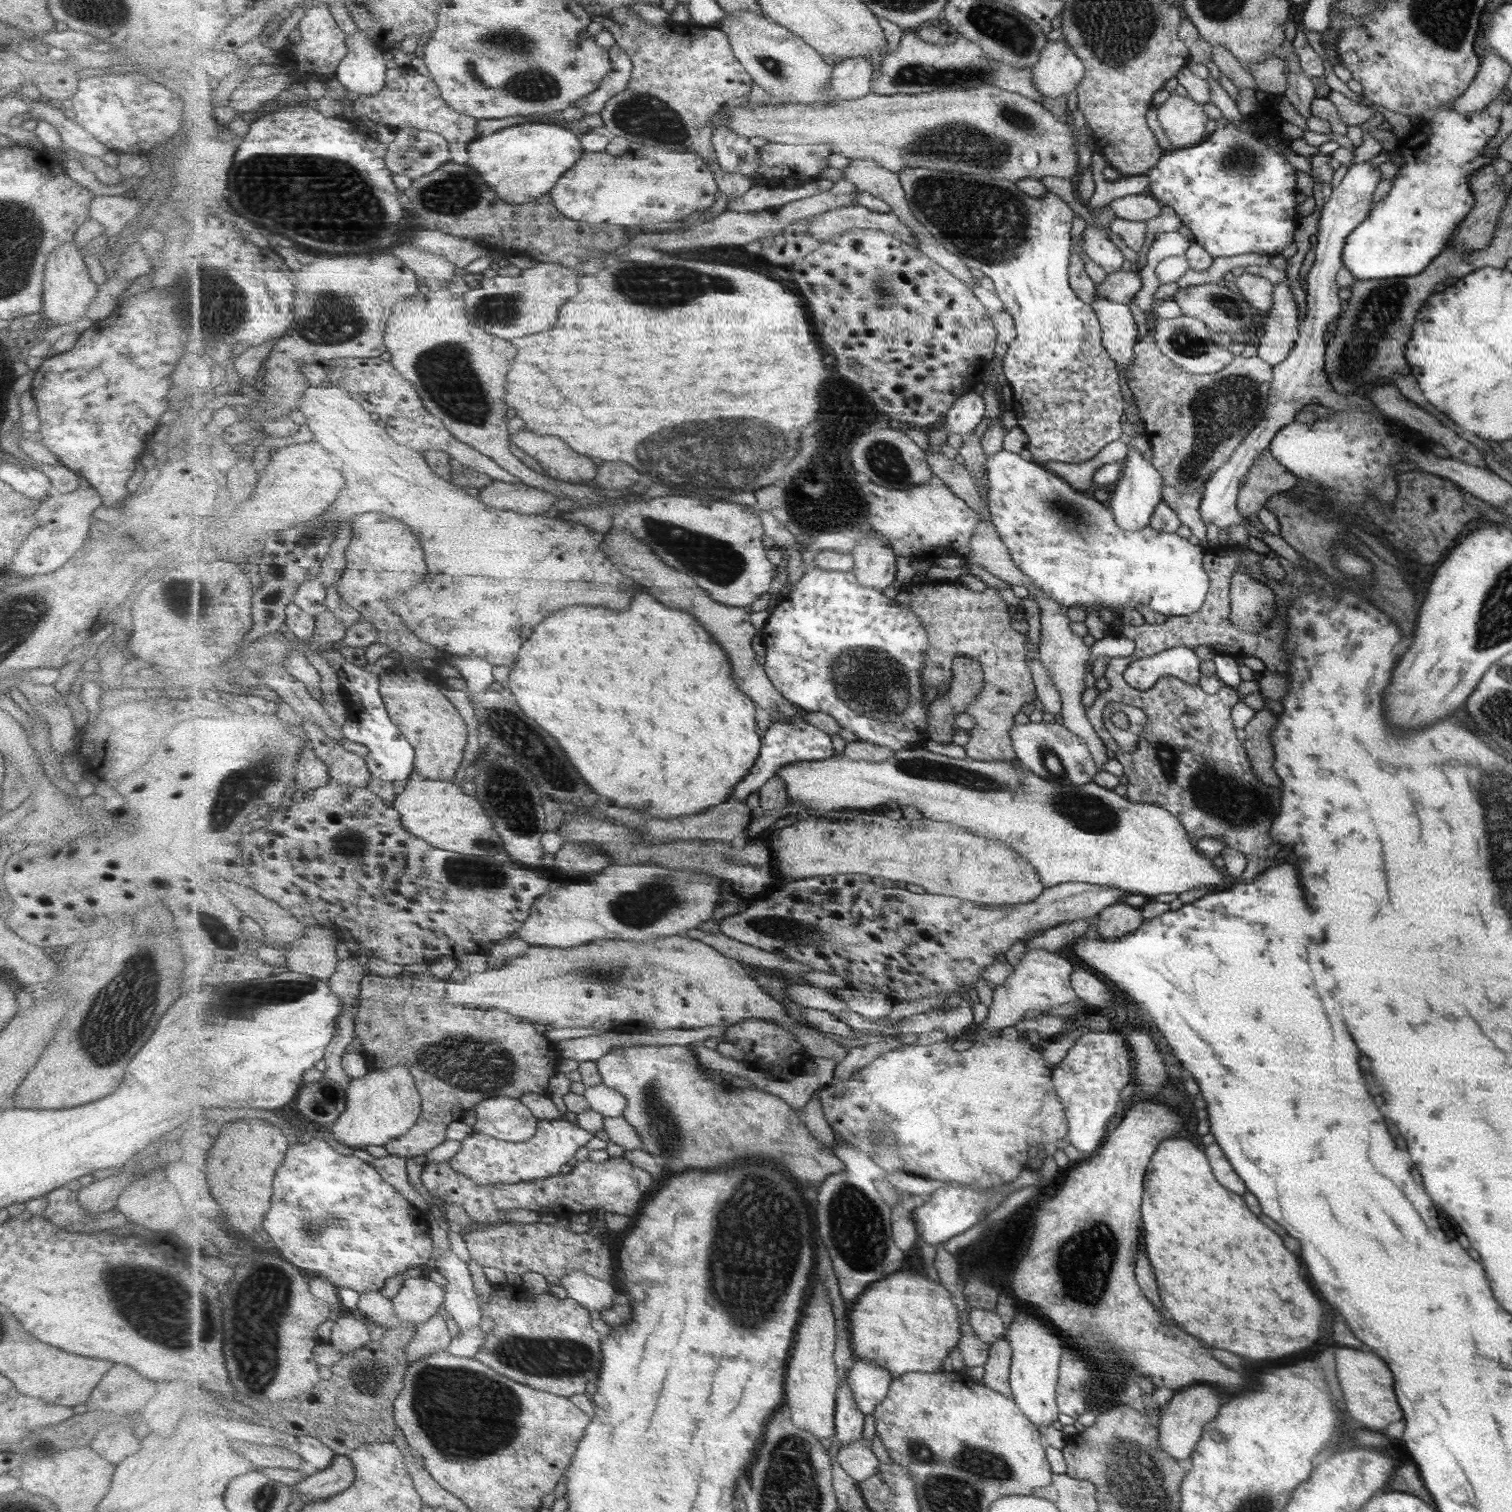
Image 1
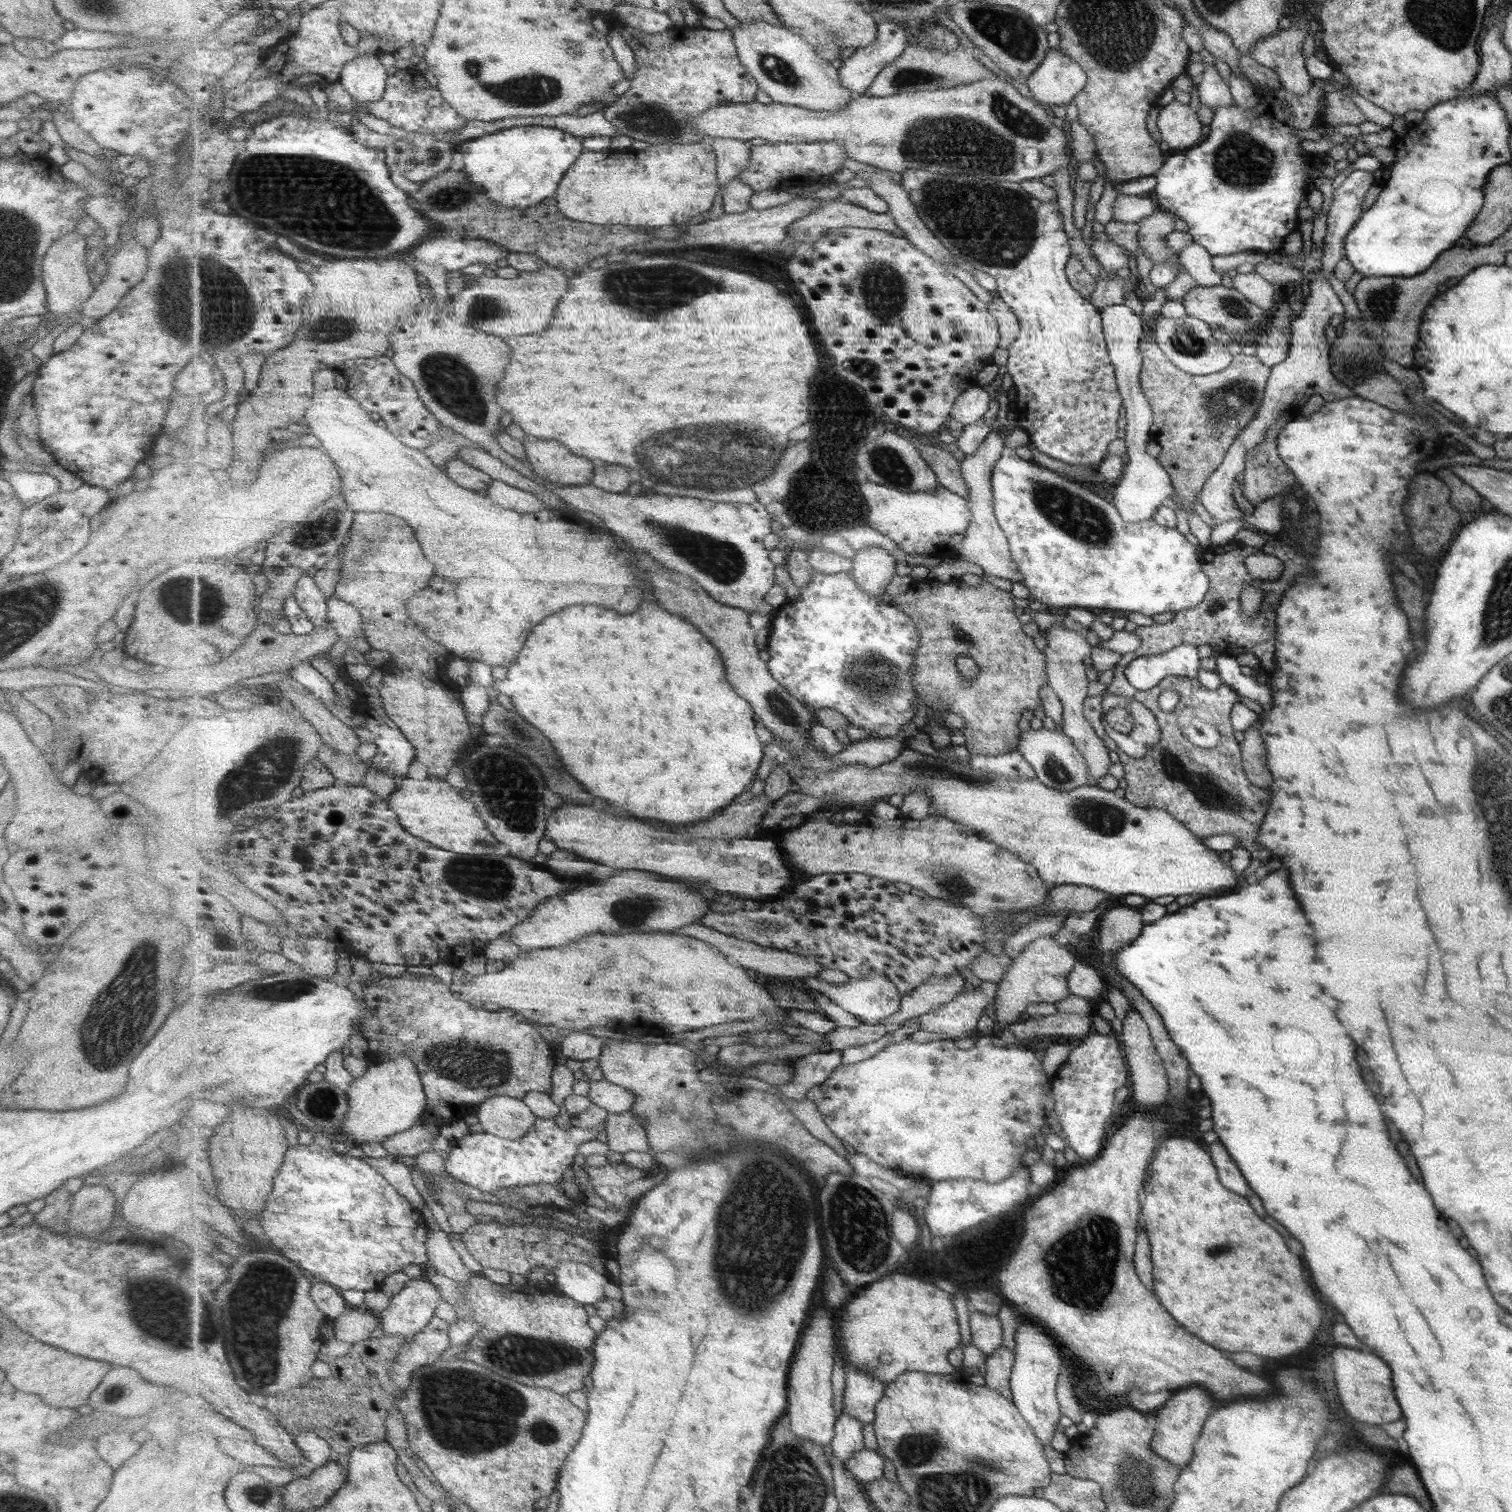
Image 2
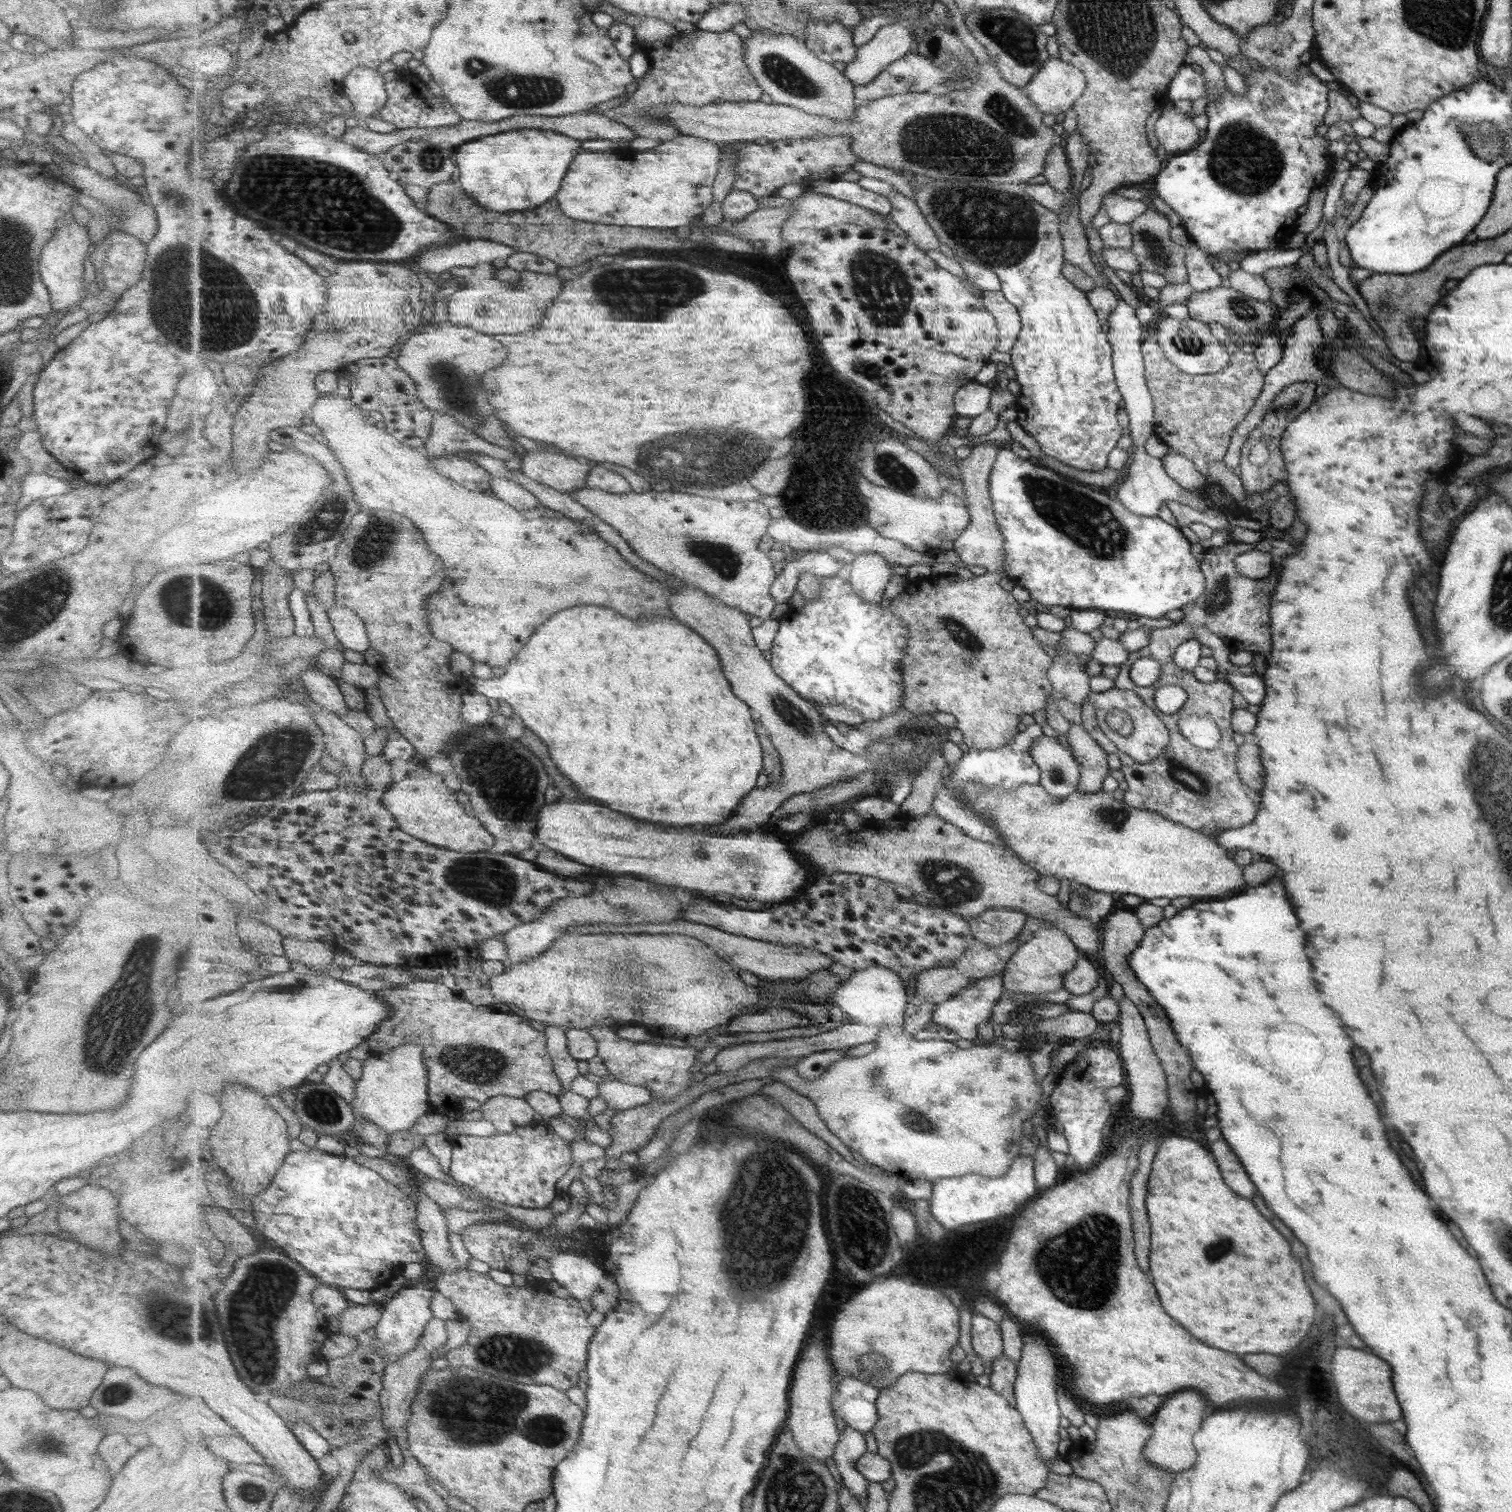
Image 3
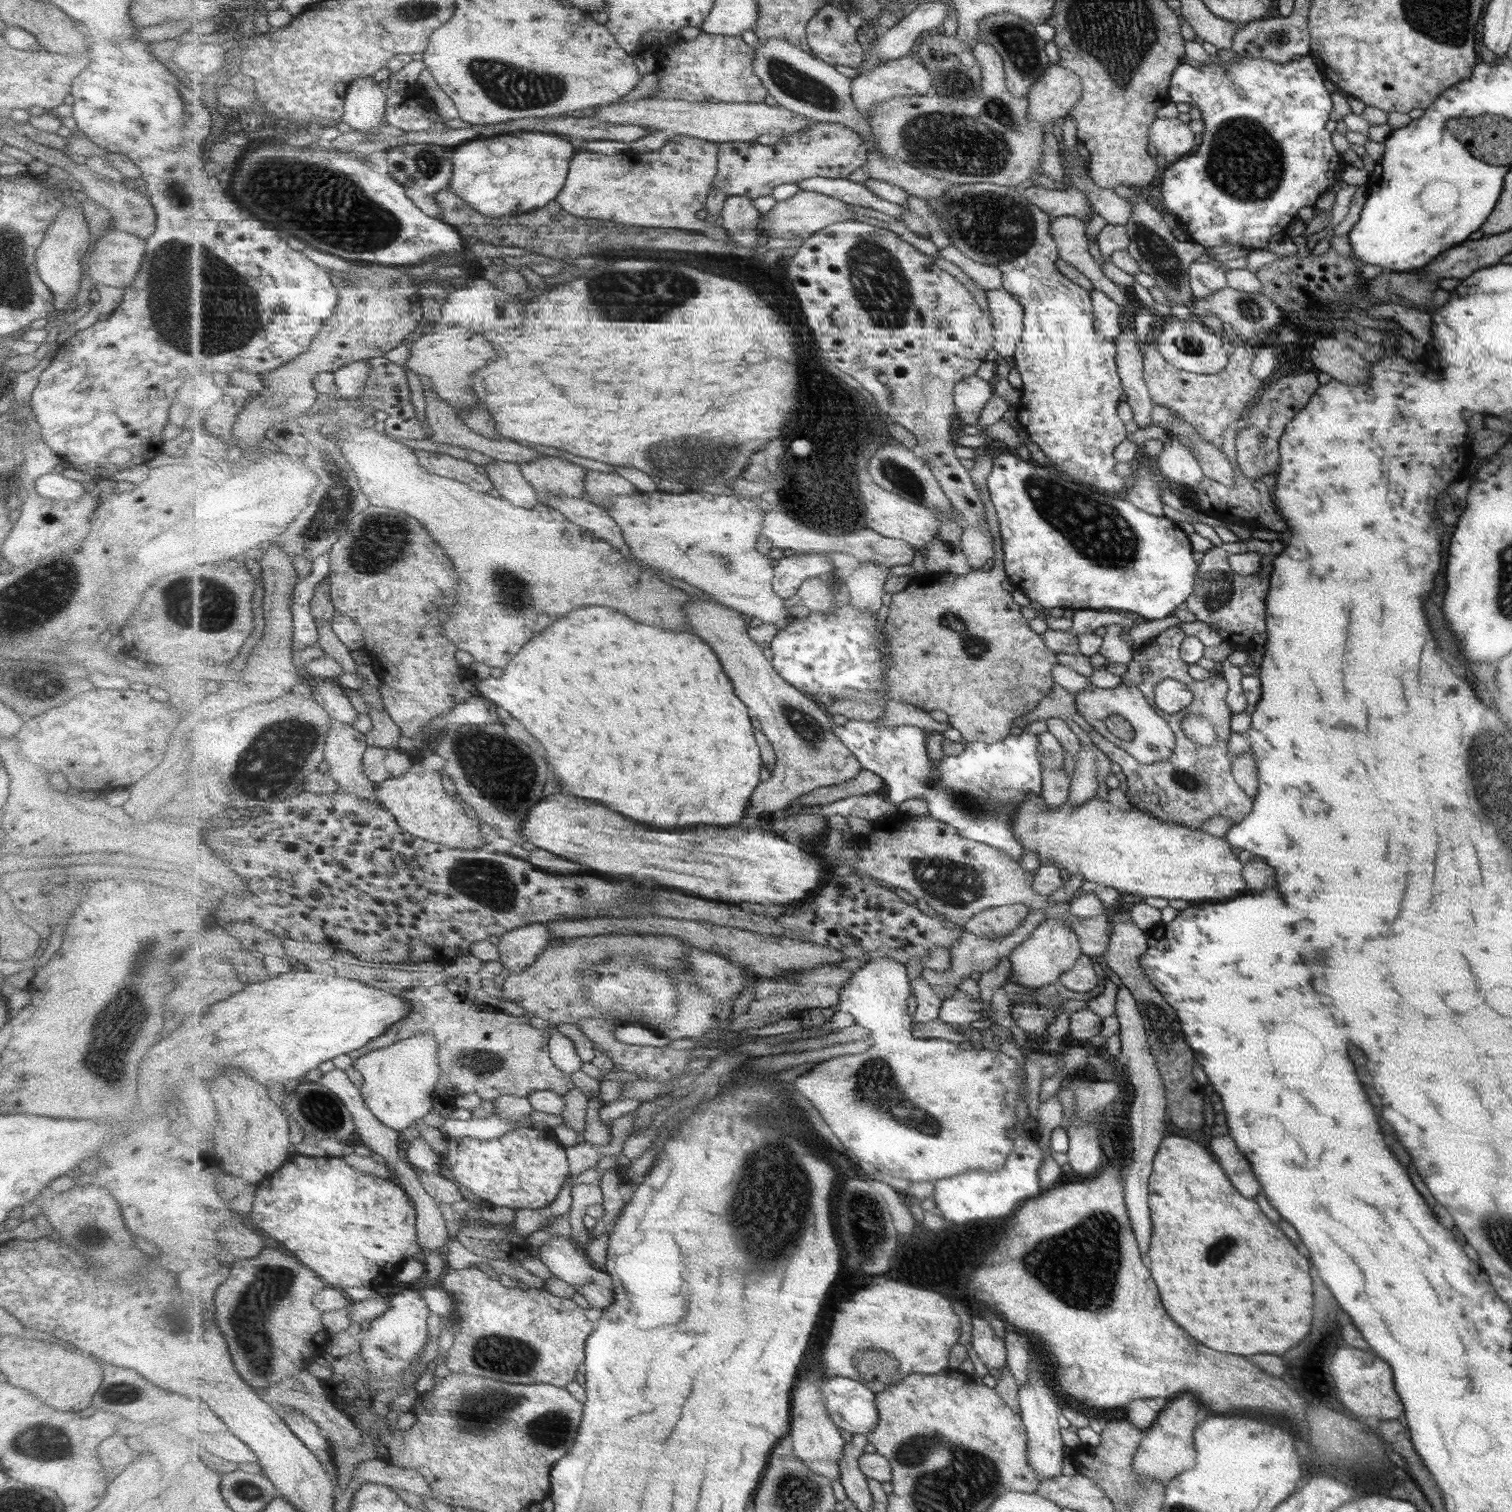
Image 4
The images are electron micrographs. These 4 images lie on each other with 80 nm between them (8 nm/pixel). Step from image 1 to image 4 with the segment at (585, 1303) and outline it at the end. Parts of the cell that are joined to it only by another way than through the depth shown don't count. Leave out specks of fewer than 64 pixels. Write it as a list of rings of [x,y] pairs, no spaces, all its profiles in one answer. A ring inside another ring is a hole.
[[[568,1237],[549,1238],[540,1247],[540,1260],[550,1272],[577,1290],[582,1284],[589,1284],[599,1274],[591,1261],[582,1258],[580,1249]]]

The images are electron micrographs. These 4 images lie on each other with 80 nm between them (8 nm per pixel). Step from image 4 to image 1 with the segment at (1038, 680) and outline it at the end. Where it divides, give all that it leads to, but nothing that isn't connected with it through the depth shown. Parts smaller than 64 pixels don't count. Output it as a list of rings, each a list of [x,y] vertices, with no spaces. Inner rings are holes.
[[[965,581],[956,583],[921,583],[911,584],[900,590],[895,598],[901,606],[914,610],[921,618],[930,634],[930,649],[922,681],[924,686],[936,686],[940,692],[950,686],[954,678],[954,660],[959,656],[977,659],[983,667],[986,678],[982,693],[975,702],[966,710],[976,721],[976,727],[969,730],[970,741],[964,746],[966,758],[979,759],[983,762],[989,761],[1011,761],[1016,760],[1013,742],[1010,738],[1013,728],[1013,715],[1019,712],[1023,704],[1033,702],[1035,686],[1029,666],[1025,666],[1025,638],[1011,630],[1009,626],[1009,614],[1005,612],[1007,606],[1003,600],[997,598],[996,588],[988,587],[985,590],[973,591],[966,585]]]

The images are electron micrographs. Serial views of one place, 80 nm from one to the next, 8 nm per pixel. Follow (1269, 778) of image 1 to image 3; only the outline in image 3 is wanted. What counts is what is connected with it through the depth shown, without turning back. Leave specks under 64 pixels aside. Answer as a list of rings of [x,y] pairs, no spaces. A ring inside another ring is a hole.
[[[1247,735],[1240,745],[1237,745],[1237,756],[1235,757],[1238,777],[1248,789],[1260,791],[1264,785],[1264,768],[1262,767],[1259,747],[1255,738]]]

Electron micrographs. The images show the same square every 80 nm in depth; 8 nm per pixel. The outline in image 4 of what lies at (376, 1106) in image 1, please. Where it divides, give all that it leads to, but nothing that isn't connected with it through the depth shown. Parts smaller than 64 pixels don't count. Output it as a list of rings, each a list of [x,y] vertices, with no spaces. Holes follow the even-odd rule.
[[[420,1034],[401,1040],[379,1050],[372,1050],[355,1060],[355,1065],[364,1076],[362,1097],[367,1109],[385,1126],[405,1133],[413,1127],[415,1119],[423,1118],[433,1110],[436,1101],[436,1086],[440,1068],[437,1038]]]

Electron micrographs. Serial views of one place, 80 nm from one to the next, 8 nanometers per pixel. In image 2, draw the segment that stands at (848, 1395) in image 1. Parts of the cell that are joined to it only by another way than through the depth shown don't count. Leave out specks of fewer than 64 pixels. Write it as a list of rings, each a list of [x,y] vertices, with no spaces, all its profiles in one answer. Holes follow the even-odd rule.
[[[843,1408],[842,1415],[838,1416],[835,1439],[830,1444],[832,1452],[843,1462],[855,1452],[865,1450],[863,1426],[864,1424],[858,1418],[846,1413]]]

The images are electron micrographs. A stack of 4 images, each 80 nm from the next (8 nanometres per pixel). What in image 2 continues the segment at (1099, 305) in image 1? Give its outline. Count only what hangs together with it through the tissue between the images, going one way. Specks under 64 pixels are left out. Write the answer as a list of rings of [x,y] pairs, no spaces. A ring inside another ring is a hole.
[[[1123,304],[1103,306],[1098,308],[1102,335],[1110,364],[1115,374],[1115,384],[1120,397],[1123,398],[1123,412],[1125,413],[1126,425],[1124,443],[1125,468],[1122,476],[1114,483],[1113,495],[1110,501],[1117,507],[1118,513],[1125,522],[1143,522],[1149,520],[1155,513],[1157,506],[1169,503],[1172,500],[1171,479],[1166,470],[1160,465],[1156,458],[1145,453],[1146,441],[1149,440],[1149,427],[1151,424],[1151,407],[1147,398],[1143,396],[1139,387],[1139,372],[1141,372],[1141,356],[1139,355],[1139,339],[1141,330],[1141,319],[1131,309]]]

